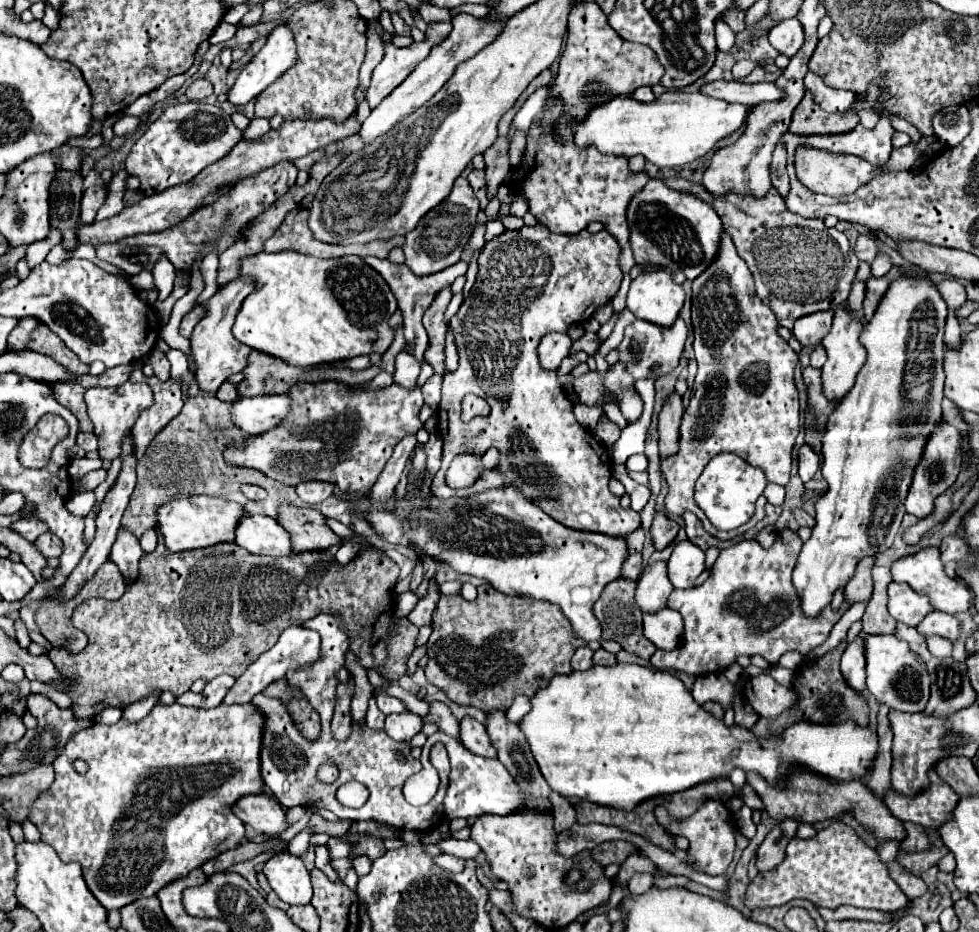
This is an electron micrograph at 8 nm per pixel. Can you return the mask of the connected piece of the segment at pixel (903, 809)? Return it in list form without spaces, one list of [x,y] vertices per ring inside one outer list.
[[[931,771],[929,777],[931,787],[921,795],[915,795],[915,799],[887,791],[883,801],[897,819],[911,821],[937,831],[953,817],[953,809],[959,803],[959,795],[935,771]]]

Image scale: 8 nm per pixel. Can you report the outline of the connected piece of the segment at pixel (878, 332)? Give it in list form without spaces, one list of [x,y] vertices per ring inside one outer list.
[[[907,273],[889,283],[873,319],[861,333],[867,361],[857,375],[855,387],[841,399],[825,423],[821,469],[829,491],[815,503],[817,523],[811,539],[803,543],[793,571],[793,585],[801,593],[801,609],[809,617],[819,615],[831,603],[835,589],[853,577],[863,557],[883,553],[893,545],[905,515],[905,497],[913,481],[913,471],[923,457],[927,439],[941,423],[941,401],[945,397],[945,371],[939,357],[929,401],[921,403],[921,413],[913,421],[903,417],[909,401],[901,397],[907,345],[913,325],[923,325],[921,329],[925,331],[921,333],[929,333],[929,337],[943,337],[945,319],[947,305],[933,281],[925,273]]]

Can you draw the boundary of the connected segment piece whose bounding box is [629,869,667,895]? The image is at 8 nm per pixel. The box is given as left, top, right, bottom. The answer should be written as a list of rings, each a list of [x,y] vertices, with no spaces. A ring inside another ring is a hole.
[[[657,869],[653,875],[649,875],[649,873],[637,873],[637,875],[633,875],[631,877],[631,881],[629,881],[629,891],[633,893],[633,895],[641,895],[641,893],[645,893],[651,885],[653,885],[653,877],[655,875],[667,875],[667,873],[663,873],[661,869]]]

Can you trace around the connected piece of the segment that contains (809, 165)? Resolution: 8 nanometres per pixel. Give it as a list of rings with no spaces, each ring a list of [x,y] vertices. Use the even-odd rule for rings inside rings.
[[[799,147],[795,153],[795,169],[799,179],[815,193],[825,195],[849,195],[872,179],[872,165],[854,155],[829,155],[817,149]]]

